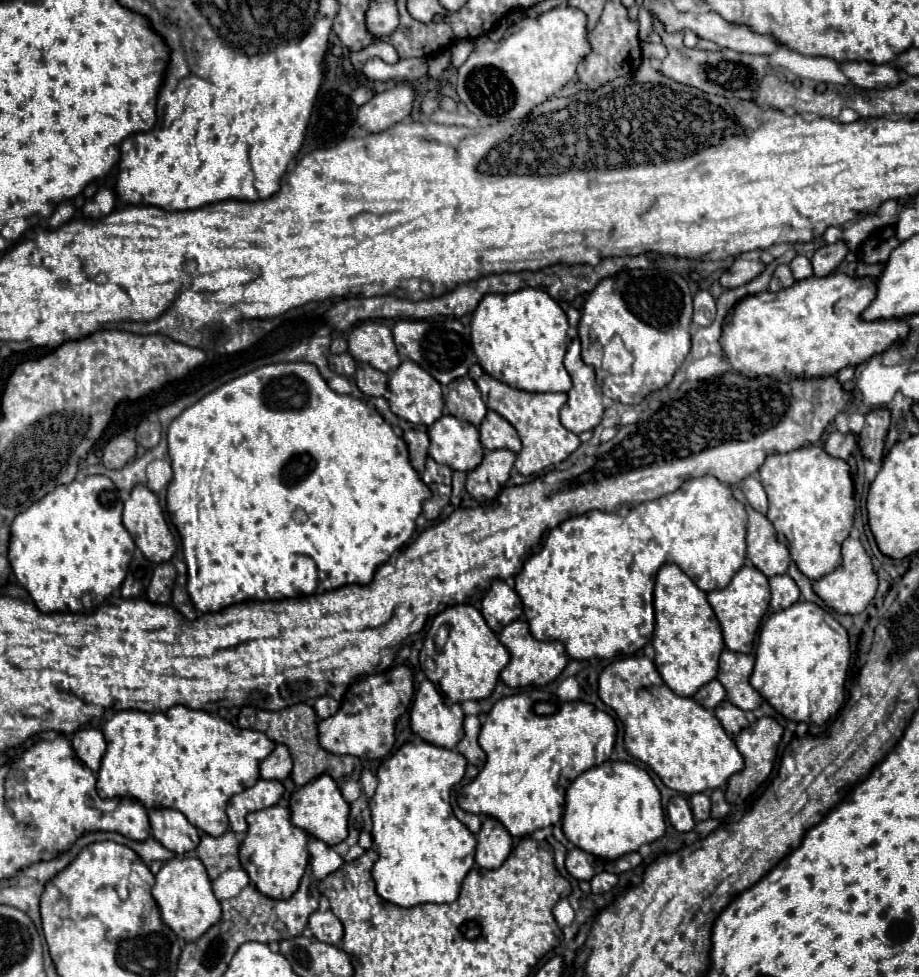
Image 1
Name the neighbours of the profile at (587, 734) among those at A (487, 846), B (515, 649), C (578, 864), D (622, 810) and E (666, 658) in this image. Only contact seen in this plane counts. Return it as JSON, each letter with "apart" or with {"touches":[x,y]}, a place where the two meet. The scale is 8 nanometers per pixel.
{"A":{"touches":[501,824]},"B":{"touches":[531,688]},"C":"apart","D":{"touches":[573,781]},"E":"apart"}

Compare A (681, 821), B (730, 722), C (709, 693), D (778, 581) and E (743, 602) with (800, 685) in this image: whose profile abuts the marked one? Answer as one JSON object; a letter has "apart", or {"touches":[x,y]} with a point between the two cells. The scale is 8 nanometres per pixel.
{"A":"apart","B":"apart","C":"apart","D":{"touches":[787,607]},"E":{"touches":[758,631]}}

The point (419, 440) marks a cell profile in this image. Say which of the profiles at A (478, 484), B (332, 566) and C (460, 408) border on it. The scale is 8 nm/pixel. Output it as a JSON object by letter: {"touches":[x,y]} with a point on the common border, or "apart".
{"A":"apart","B":{"touches":[408,455]},"C":"apart"}

